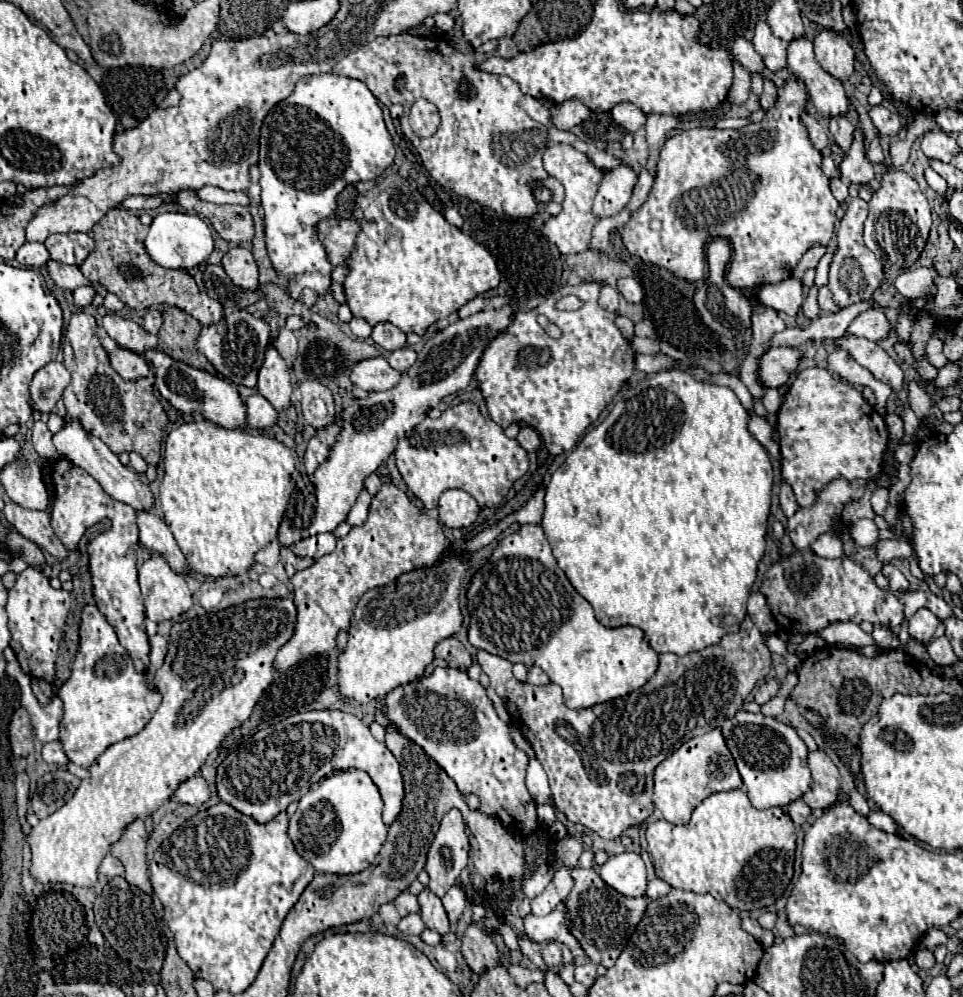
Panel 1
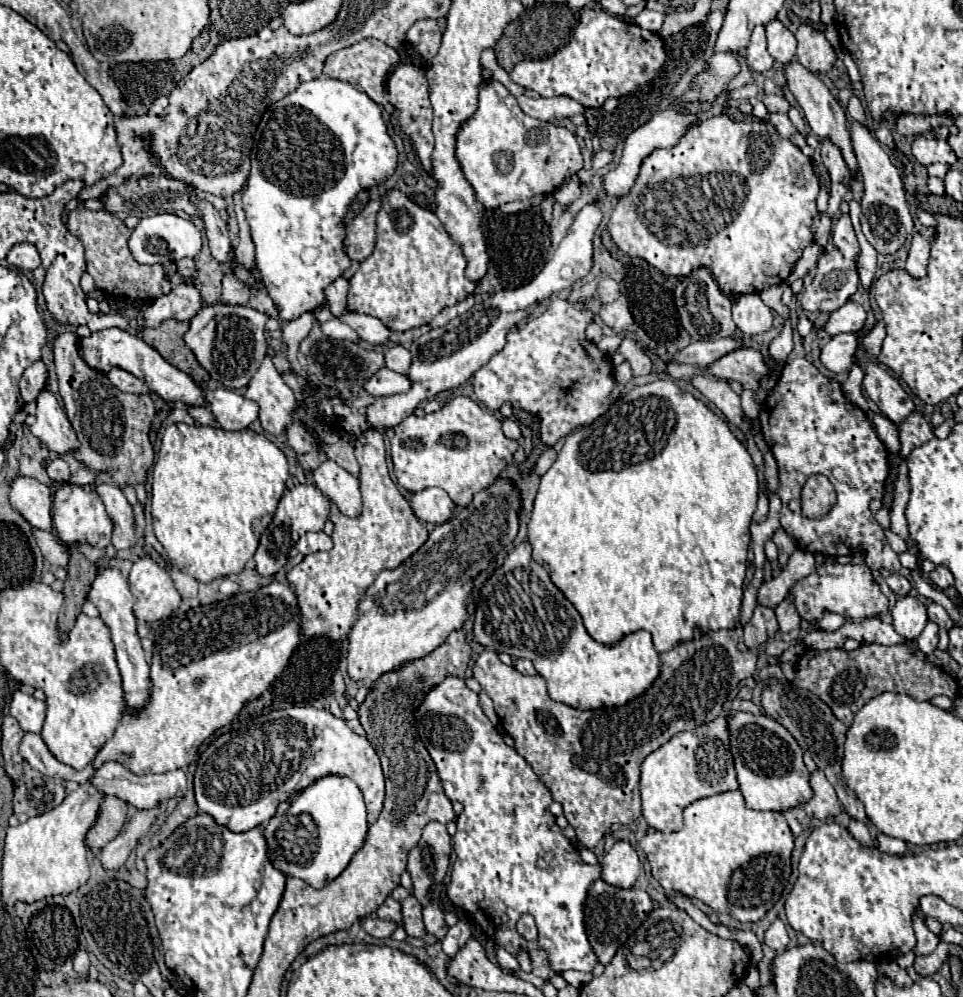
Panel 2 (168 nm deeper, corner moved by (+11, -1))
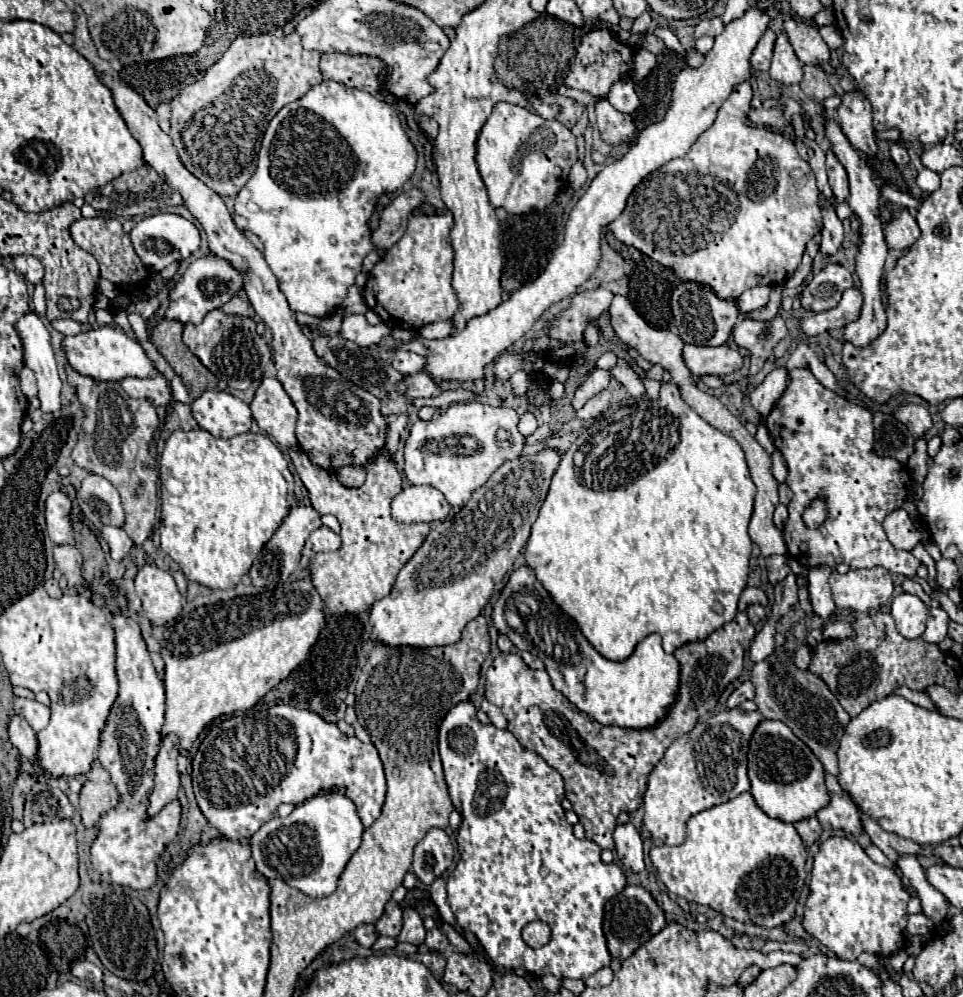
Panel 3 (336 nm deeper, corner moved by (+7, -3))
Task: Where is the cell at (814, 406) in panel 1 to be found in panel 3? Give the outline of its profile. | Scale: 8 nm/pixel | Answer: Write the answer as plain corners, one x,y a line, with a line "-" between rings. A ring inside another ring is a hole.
794,369
794,371
790,371
790,381
788,381
784,395
778,399
778,403
774,405
774,409
768,415
766,427
788,465
786,485
794,491
794,497
788,503
788,521
782,529
784,543
788,547
788,555
794,557
806,569
820,567
820,565
836,567
838,563
844,563
850,569
884,567
890,573
900,573
900,575
912,579
916,575
920,561
912,553
896,549
888,541
888,537
882,529
884,517
888,513
892,513
894,509
900,509
906,503
910,473
906,475
906,469
898,461
894,461
890,457
880,459
874,453
872,411
826,389
810,373
810,369
-
822,465
826,465
830,471
824,473
-
904,475
906,475
906,483
904,483
-
814,499
824,499
826,519
816,531
810,531
802,521
802,513

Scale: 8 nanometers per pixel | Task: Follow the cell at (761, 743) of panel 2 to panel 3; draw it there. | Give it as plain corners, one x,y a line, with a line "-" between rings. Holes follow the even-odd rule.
766,719
754,731
748,751
748,775
752,783
752,795
768,817
786,823
798,823
806,817
814,817
818,809
830,803
830,793
824,783
826,771
822,763
810,751
810,747
780,721

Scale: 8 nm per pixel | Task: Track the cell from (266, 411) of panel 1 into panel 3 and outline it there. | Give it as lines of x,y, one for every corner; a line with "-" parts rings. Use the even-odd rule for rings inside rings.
204,391
192,403
192,417
196,423
220,439
250,431
252,413
250,407
224,391

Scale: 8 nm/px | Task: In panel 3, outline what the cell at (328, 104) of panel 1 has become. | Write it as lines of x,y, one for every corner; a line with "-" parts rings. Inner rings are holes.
322,81
298,101
284,105
270,121
258,153
258,167
236,195
234,221
242,231
256,233
264,243
264,259
278,277
290,309
312,317
328,317
340,309
362,261
374,251
368,221
380,195
390,195
412,177
418,153
408,139
398,113
382,99
346,87
338,81

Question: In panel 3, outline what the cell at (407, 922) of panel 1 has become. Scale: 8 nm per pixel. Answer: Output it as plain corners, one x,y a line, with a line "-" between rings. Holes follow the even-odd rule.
360,925
360,927
352,933
352,937
354,937
356,943
362,945
362,947
372,947
372,943
378,939
378,935
376,935
376,931
374,931
374,925

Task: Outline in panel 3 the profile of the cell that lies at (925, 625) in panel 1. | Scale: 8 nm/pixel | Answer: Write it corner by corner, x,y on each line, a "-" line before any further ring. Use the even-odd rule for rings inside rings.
900,593
892,601
890,615
894,617
898,633
902,633
902,637
918,639
926,629
928,607
916,595

